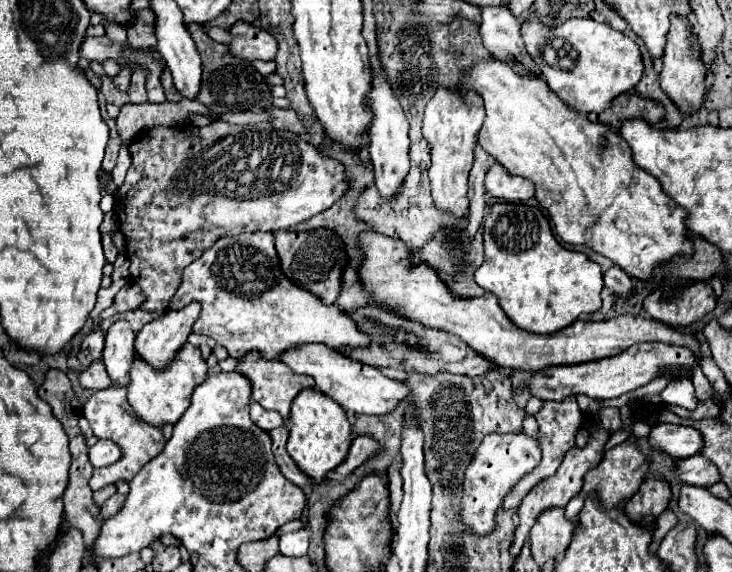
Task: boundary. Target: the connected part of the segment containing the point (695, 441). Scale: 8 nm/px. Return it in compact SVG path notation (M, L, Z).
M657 424L649 434L649 444L673 458L693 456L703 448L701 434L695 428L675 424Z

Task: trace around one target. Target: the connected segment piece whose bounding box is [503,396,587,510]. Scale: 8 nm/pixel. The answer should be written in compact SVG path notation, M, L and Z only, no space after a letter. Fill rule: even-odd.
M567 396L567 398L561 400L561 402L545 402L543 408L535 414L535 420L537 420L537 424L539 424L539 438L537 438L537 440L539 440L539 448L541 448L543 458L541 458L541 462L537 464L537 468L535 468L533 472L529 472L527 476L523 476L523 480L519 480L519 484L511 490L511 496L507 496L507 502L505 502L505 506L503 506L505 510L511 508L511 506L517 506L517 504L523 500L523 496L527 496L529 490L531 490L535 484L539 484L541 480L545 480L545 478L549 478L549 476L555 474L555 470L559 468L559 464L561 464L561 460L563 460L563 456L565 456L565 452L575 446L575 436L577 436L577 432L579 432L583 426L587 426L587 416L585 416L585 414L581 412L581 408L577 406L575 396Z

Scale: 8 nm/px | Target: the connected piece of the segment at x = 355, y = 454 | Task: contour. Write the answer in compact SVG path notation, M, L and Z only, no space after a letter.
M355 436L353 442L351 442L347 458L335 468L335 472L341 474L341 476L349 476L359 464L363 464L369 456L373 456L373 452L377 448L379 448L379 444L373 438L369 438L369 436Z

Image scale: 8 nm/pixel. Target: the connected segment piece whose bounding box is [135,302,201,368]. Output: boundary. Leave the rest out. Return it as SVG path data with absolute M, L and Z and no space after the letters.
M191 302L181 310L167 310L157 320L143 326L135 338L137 354L153 368L163 368L175 358L175 350L187 342L193 322L199 318L201 304Z

